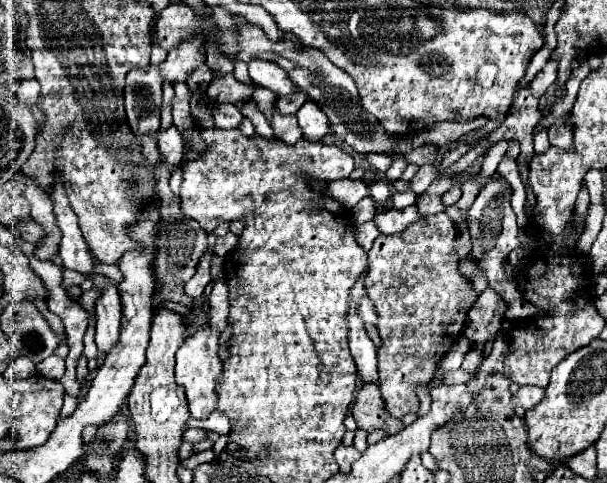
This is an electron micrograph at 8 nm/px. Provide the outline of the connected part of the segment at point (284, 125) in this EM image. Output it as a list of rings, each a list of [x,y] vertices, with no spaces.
[[[277,108],[273,110],[273,124],[271,124],[271,128],[273,128],[275,136],[281,142],[289,144],[289,146],[297,144],[303,138],[303,132],[301,132],[301,128],[297,124],[297,118],[295,116],[281,116],[277,112]]]

